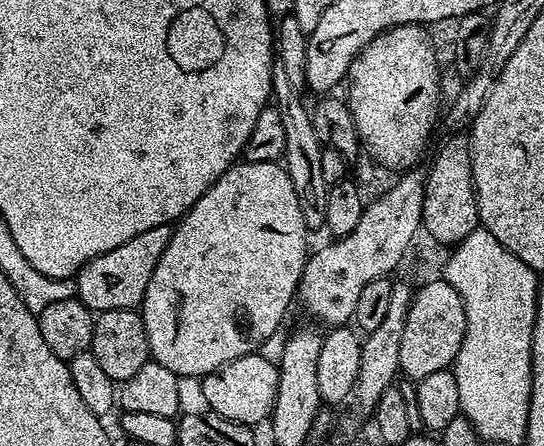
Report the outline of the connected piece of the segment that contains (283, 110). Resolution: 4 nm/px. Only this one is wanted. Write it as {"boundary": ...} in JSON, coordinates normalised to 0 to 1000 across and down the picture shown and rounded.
{"boundary":[[[511,150],[498,159],[498,204],[504,242],[517,258],[517,278],[524,285],[524,339],[517,363],[528,381],[531,401],[539,401],[539,419],[546,428],[546,455],[553,455],[553,491],[561,491],[566,516],[592,516],[597,507],[597,446],[601,419],[597,401],[590,401],[590,348],[597,327],[583,312],[583,294],[575,294],[572,256],[566,238],[557,238],[551,211],[531,186],[524,159]]]}

